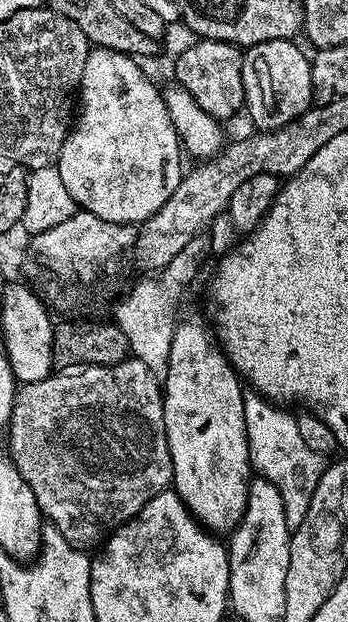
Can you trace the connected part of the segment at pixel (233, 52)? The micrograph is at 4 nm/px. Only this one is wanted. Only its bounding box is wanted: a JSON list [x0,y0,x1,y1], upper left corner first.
[174,38,246,121]

